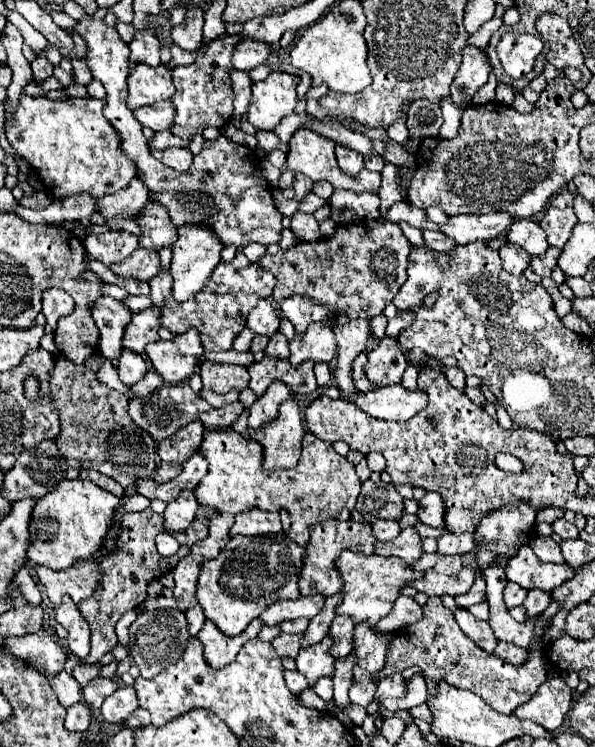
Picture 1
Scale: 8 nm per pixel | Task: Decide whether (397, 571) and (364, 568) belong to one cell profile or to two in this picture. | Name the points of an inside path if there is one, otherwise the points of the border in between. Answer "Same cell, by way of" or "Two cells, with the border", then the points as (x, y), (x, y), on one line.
Same cell, by way of (381, 570)

